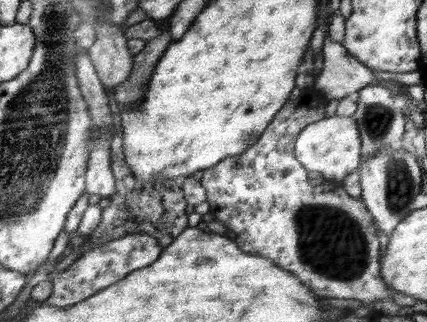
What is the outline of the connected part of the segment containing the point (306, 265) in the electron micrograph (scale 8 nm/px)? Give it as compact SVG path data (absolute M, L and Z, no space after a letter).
M307 93L307 97L299 94L299 99L289 98L289 103L280 109L279 115L265 128L259 140L253 142L244 152L226 157L217 165L204 170L200 183L206 189L210 213L215 221L225 224L228 229L225 236L232 238L245 253L269 257L273 265L291 271L309 292L321 299L354 299L362 303L391 301L389 293L393 290L379 277L381 245L375 235L374 217L371 217L368 206L361 197L353 198L347 194L345 188L315 195L313 187L309 185L307 171L296 157L297 136L309 124L325 118L325 99L321 95L319 101L313 93Z

